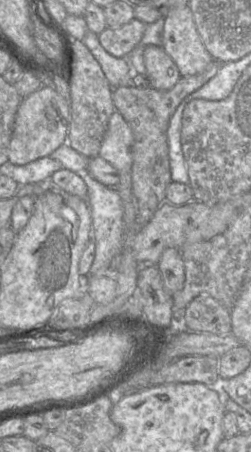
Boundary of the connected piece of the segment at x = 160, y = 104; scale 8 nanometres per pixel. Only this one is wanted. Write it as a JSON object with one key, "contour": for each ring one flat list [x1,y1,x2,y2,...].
{"contour":[[215,60,200,74,181,76,175,86,168,91,159,91,152,87,137,88,135,86,122,86,113,89,115,109,124,117,134,137,132,145,132,192,137,203,139,227,146,225,156,210,166,202,166,190,172,182,167,137,172,115,186,97,200,89,217,74,221,65,221,62]]}

